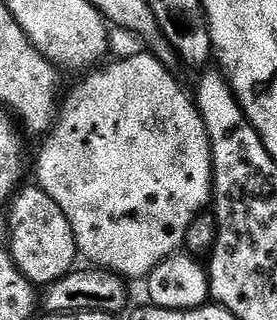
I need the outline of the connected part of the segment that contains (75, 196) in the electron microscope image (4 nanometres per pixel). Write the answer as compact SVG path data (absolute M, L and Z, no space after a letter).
M143 52L143 54L134 54L131 58L122 58L119 62L114 62L111 66L106 66L103 68L99 74L94 74L74 95L70 98L70 103L65 103L64 111L61 113L60 121L57 123L57 126L54 128L53 132L45 139L46 143L42 146L42 151L38 154L38 163L35 164L34 170L38 173L38 178L36 178L36 185L38 185L47 196L52 200L56 200L56 204L60 208L60 212L64 212L64 216L68 216L68 224L72 224L72 232L74 233L74 240L78 243L78 248L81 254L81 257L84 259L91 258L91 263L97 264L99 267L114 271L115 273L125 276L127 279L133 280L133 278L142 278L145 279L147 276L152 273L160 263L162 263L165 258L169 258L171 254L181 251L183 249L182 241L186 238L186 233L190 230L190 225L194 222L194 217L201 212L202 209L207 209L208 203L212 198L212 187L214 184L214 159L210 157L210 138L206 134L206 125L202 123L202 116L198 112L197 105L192 101L191 95L190 98L186 95L186 90L177 82L175 71L169 70L164 64L160 64L160 60L154 57L153 54L149 52Z

